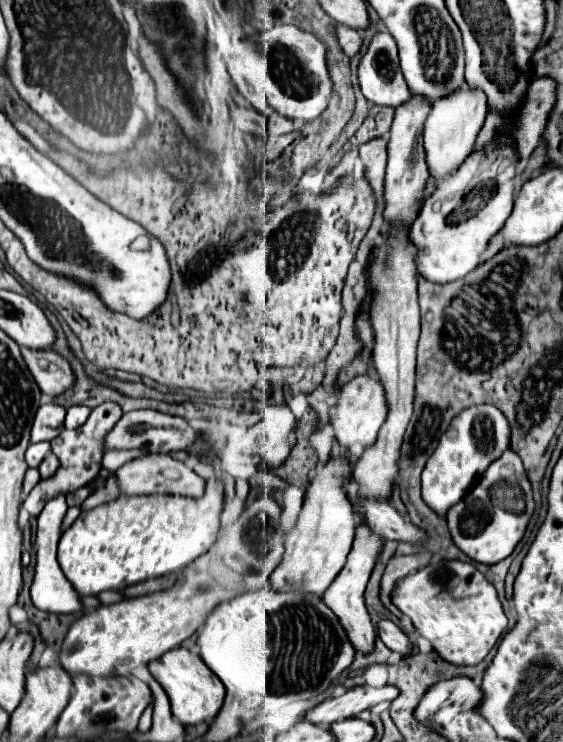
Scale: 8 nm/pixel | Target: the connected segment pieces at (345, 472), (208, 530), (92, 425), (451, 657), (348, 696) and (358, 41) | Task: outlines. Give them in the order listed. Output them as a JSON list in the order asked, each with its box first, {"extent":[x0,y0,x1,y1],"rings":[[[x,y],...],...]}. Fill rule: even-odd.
[{"extent":[271,456,355,594],"rings":[[[347,456],[329,458],[315,470],[311,488],[305,496],[303,508],[297,516],[297,524],[287,536],[285,556],[281,566],[273,572],[271,584],[277,590],[285,590],[285,582],[305,588],[305,592],[323,594],[327,586],[345,566],[345,558],[351,550],[355,536],[355,514],[349,500],[349,486],[353,484],[353,466]]]},{"extent":[59,480,223,596],"rings":[[[205,480],[205,494],[201,498],[141,494],[81,510],[79,518],[59,540],[59,566],[73,588],[85,596],[95,596],[103,590],[121,590],[129,584],[177,572],[213,546],[223,502],[221,482]]]},{"extent":[23,402,121,516],"rings":[[[107,402],[107,404],[101,404],[99,408],[95,408],[89,416],[89,420],[77,428],[77,430],[63,430],[61,436],[57,436],[53,442],[51,442],[51,450],[53,454],[59,458],[59,468],[57,472],[47,478],[47,480],[41,480],[31,492],[29,496],[25,498],[23,502],[23,508],[31,514],[31,516],[37,516],[43,506],[47,504],[47,500],[59,496],[59,494],[69,494],[69,492],[75,492],[77,488],[83,488],[85,484],[89,484],[91,480],[95,480],[95,476],[99,474],[101,470],[101,458],[103,458],[103,452],[101,452],[101,436],[105,436],[105,432],[109,432],[109,428],[121,418],[121,408],[119,404],[115,402]]]},{"extent":[393,562,507,664],"rings":[[[433,562],[417,574],[405,576],[393,590],[393,604],[411,618],[419,634],[435,646],[443,660],[453,664],[479,664],[507,628],[495,586],[469,562]]]},{"extent":[305,684,397,726],"rings":[[[367,684],[355,686],[337,698],[329,698],[329,700],[323,700],[321,704],[313,706],[305,714],[305,720],[309,720],[311,724],[329,726],[331,722],[353,718],[359,712],[363,712],[383,700],[393,700],[393,696],[397,696],[397,688],[393,688],[393,686],[383,686],[383,688],[373,688]]]},{"extent":[337,24,363,58],"rings":[[[343,24],[337,26],[337,36],[339,36],[339,44],[341,44],[343,52],[345,52],[349,58],[355,56],[355,54],[361,50],[361,46],[363,46],[361,34],[359,34],[357,30],[353,30],[353,28],[343,26]]]}]

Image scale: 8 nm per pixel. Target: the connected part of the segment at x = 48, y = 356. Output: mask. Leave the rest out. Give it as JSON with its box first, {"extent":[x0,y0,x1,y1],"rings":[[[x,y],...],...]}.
{"extent":[21,348,75,398],"rings":[[[21,348],[21,352],[43,394],[57,398],[75,386],[71,364],[57,352],[29,352],[29,348]]]}

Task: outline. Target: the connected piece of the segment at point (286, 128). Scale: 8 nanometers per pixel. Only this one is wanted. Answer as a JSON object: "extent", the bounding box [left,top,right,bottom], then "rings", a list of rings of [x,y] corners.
{"extent":[269,112,297,136],"rings":[[[275,112],[273,116],[269,116],[269,132],[271,132],[271,134],[281,136],[281,134],[289,134],[289,132],[293,132],[293,130],[297,130],[297,126],[295,126],[293,120],[283,118],[283,116],[277,114],[277,112]]]}

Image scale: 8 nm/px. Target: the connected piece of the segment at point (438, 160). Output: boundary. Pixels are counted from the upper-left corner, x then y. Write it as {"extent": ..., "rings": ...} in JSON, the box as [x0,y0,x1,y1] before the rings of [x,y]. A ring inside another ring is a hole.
{"extent":[423,86,487,184],"rings":[[[467,86],[457,92],[457,96],[447,96],[447,100],[437,100],[433,104],[427,120],[425,120],[425,132],[423,132],[423,144],[425,144],[425,160],[429,176],[439,184],[445,178],[453,176],[461,164],[467,160],[467,156],[473,152],[479,130],[483,128],[487,114],[485,106],[485,94],[473,92]]]}

